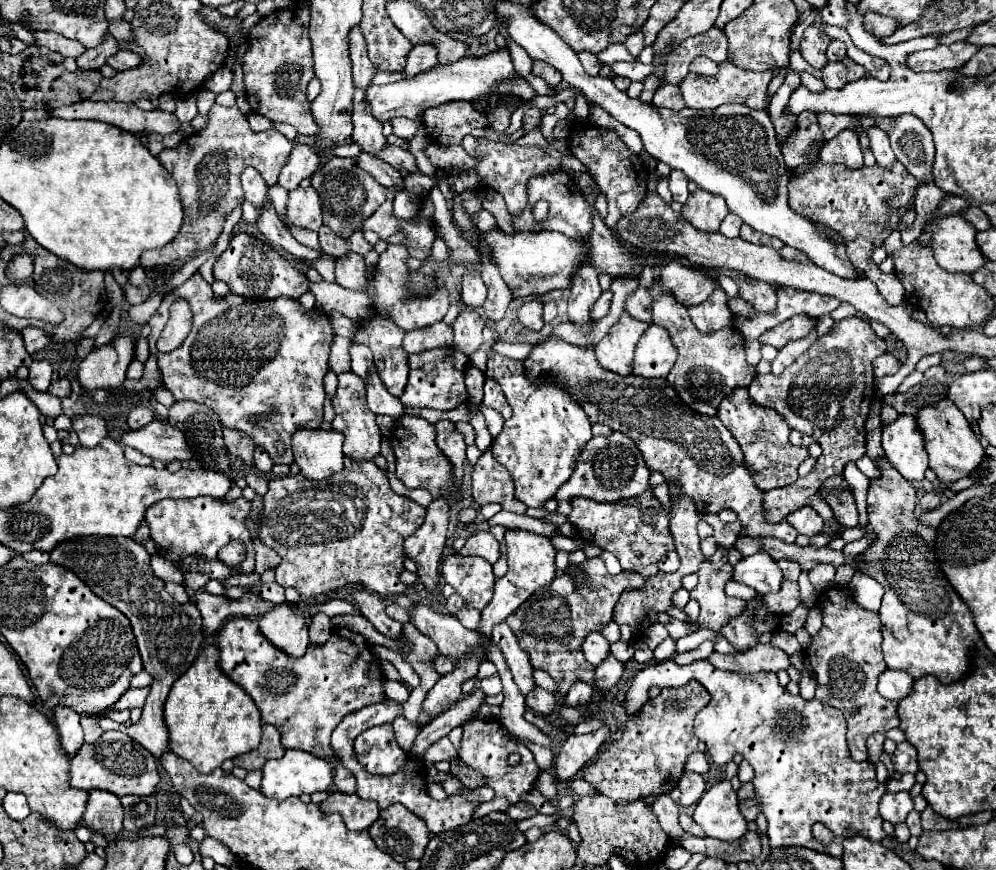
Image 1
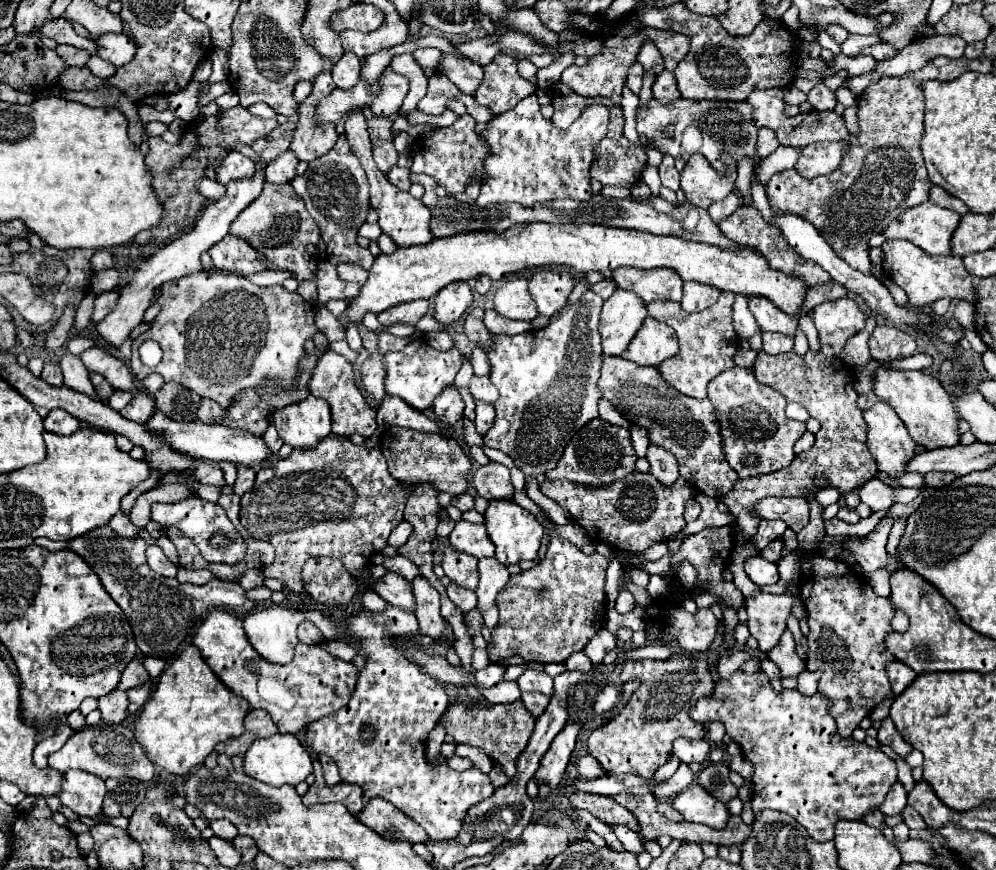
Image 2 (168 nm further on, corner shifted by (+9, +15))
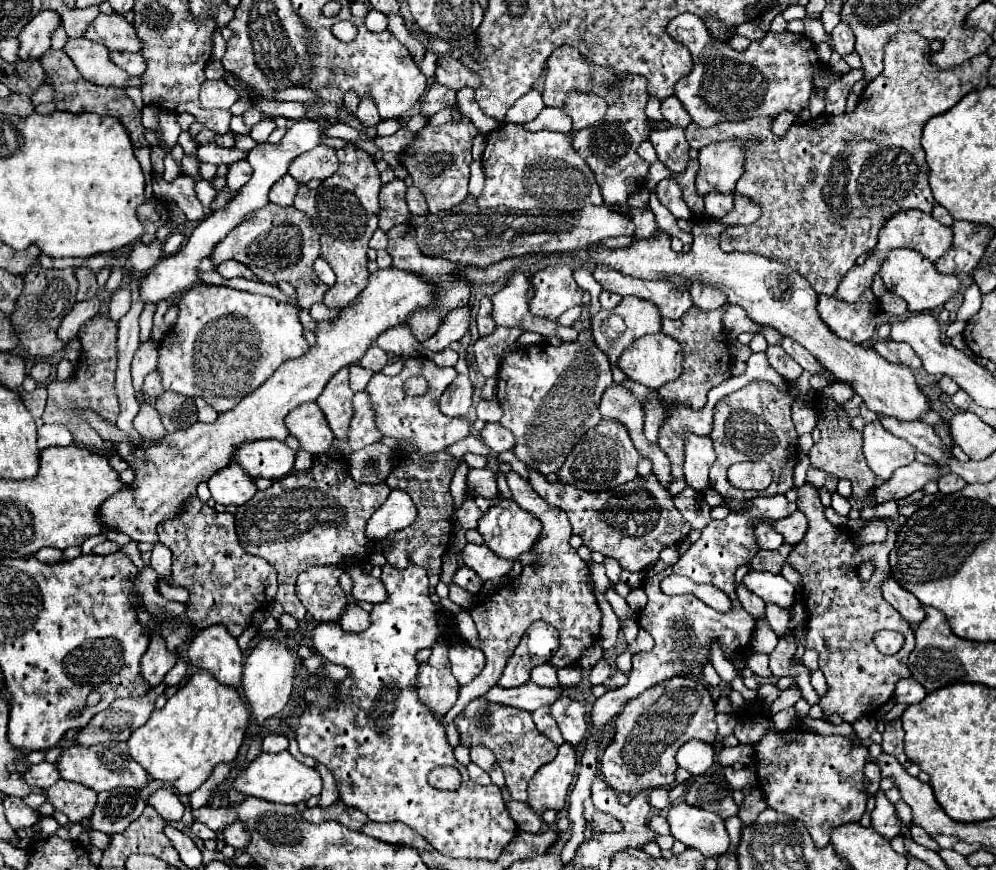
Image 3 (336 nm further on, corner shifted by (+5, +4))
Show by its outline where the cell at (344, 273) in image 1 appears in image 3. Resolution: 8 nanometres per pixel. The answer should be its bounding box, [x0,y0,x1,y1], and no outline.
[294,145,382,309]

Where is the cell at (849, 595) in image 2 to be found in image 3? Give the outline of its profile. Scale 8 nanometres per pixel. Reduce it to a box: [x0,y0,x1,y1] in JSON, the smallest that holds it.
[786,483,914,723]

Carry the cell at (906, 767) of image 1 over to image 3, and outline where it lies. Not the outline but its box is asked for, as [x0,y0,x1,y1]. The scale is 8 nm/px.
[882,719,912,767]

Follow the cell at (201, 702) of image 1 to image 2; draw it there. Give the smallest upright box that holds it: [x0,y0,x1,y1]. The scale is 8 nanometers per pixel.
[134,644,248,776]

